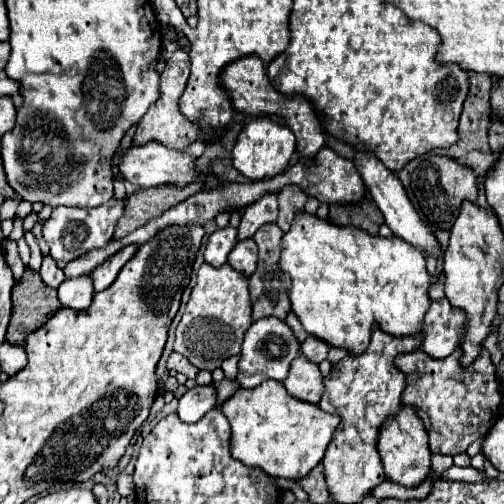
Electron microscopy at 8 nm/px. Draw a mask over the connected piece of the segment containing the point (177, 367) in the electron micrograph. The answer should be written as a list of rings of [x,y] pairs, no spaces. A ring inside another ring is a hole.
[[[172,353],[172,355],[170,355],[170,359],[168,359],[168,369],[170,369],[172,373],[184,373],[188,379],[196,379],[196,375],[198,375],[198,369],[196,369],[186,357],[182,357],[180,353]]]

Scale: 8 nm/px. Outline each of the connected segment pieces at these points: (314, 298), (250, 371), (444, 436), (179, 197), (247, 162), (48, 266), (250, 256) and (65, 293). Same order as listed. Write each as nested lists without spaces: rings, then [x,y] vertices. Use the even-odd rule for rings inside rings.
[[[298,213],[290,231],[282,237],[282,247],[280,269],[292,277],[292,311],[308,335],[324,339],[330,347],[362,353],[370,343],[370,329],[374,323],[394,337],[424,333],[424,313],[430,309],[428,287],[432,277],[426,271],[426,257],[406,241],[400,241],[398,237],[370,237],[362,229],[336,227],[316,215]]]
[[[276,317],[260,319],[260,321],[252,323],[250,329],[246,331],[246,335],[244,335],[236,381],[242,389],[252,389],[266,379],[284,381],[286,375],[288,375],[290,363],[298,353],[300,353],[300,343],[296,341],[294,333],[290,331],[290,327],[284,321],[280,321]]]
[[[422,349],[414,353],[398,355],[394,365],[402,369],[406,375],[406,389],[402,393],[402,405],[410,405],[414,409],[422,409],[430,417],[430,451],[442,455],[458,455],[464,453],[466,447],[478,439],[482,439],[488,429],[498,419],[500,405],[500,381],[496,377],[496,369],[490,361],[486,349],[482,349],[480,357],[464,369],[460,365],[460,353],[456,349],[446,359],[432,359]]]
[[[192,183],[184,189],[172,189],[172,187],[150,187],[140,189],[126,197],[124,205],[124,217],[116,223],[112,239],[122,239],[128,233],[132,233],[138,227],[144,227],[152,217],[158,217],[166,209],[178,205],[180,201],[186,201],[188,197],[200,193],[204,185]]]
[[[256,117],[250,123],[246,123],[242,133],[238,135],[236,145],[232,149],[232,165],[250,181],[274,177],[288,167],[294,147],[296,147],[296,139],[292,137],[292,131],[288,127],[276,125],[268,117]]]
[[[50,255],[44,257],[42,269],[40,269],[40,277],[42,277],[42,281],[44,281],[48,287],[54,287],[54,289],[66,279],[66,275],[62,273],[62,269],[56,267],[56,261],[54,261]]]
[[[252,239],[240,241],[228,257],[228,265],[232,265],[236,271],[244,273],[244,277],[250,277],[254,273],[256,263],[258,263],[258,249]]]
[[[82,275],[76,279],[66,279],[58,287],[58,299],[68,309],[84,311],[90,307],[92,297],[94,297],[94,289],[92,289],[92,279],[88,275]]]

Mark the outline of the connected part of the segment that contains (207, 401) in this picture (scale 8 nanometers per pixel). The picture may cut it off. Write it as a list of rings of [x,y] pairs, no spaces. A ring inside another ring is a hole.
[[[212,385],[208,387],[194,387],[190,391],[186,391],[180,399],[178,399],[178,417],[184,423],[196,423],[200,421],[210,409],[216,407],[216,391],[212,389]]]

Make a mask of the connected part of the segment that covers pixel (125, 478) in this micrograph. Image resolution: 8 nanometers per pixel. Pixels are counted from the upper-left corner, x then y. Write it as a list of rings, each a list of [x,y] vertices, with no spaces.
[[[118,475],[118,493],[120,495],[130,495],[134,493],[134,483],[132,483],[132,475]]]

